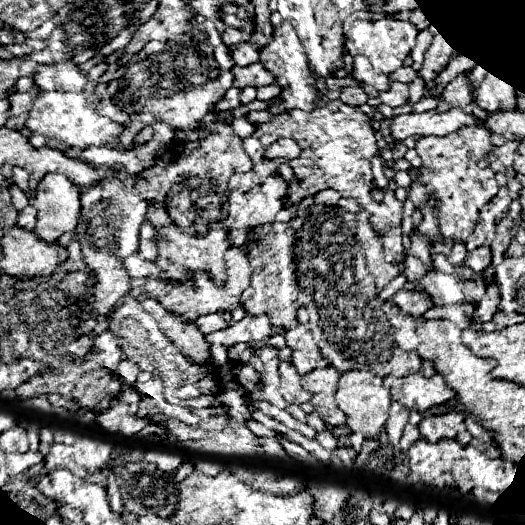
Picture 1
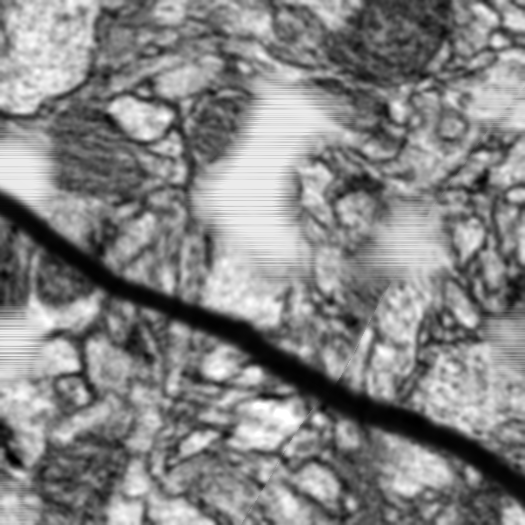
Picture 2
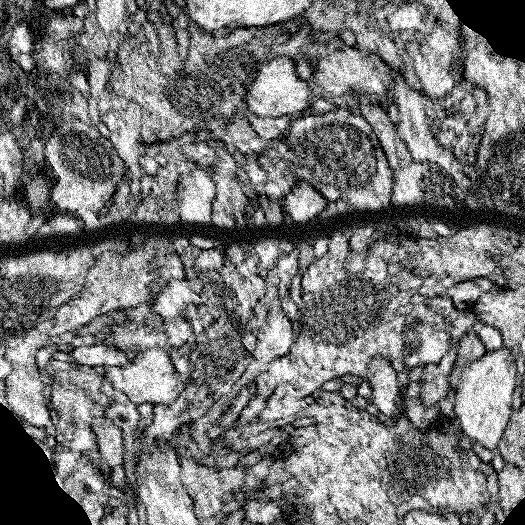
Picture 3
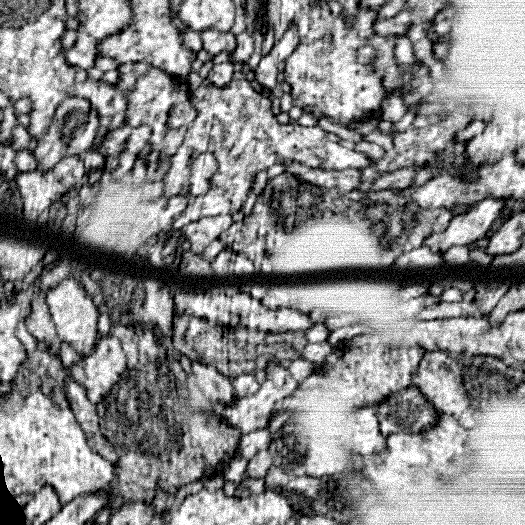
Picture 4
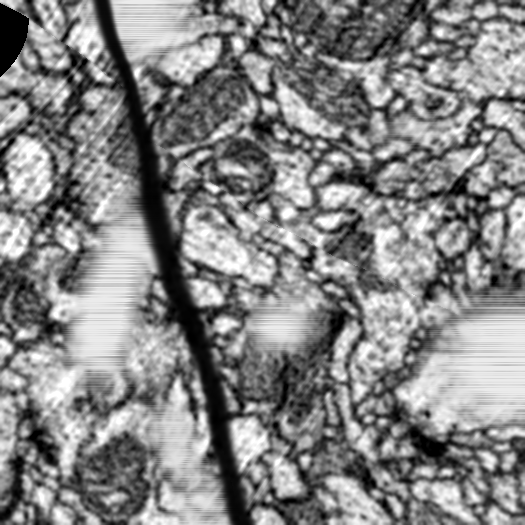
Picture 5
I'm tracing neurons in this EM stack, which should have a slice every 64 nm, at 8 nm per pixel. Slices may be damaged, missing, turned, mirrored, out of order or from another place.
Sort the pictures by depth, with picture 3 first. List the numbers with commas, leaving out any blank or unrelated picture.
3, 2, 5, 4, 1

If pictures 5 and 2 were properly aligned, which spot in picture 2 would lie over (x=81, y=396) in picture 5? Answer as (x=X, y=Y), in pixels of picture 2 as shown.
(x=46, y=406)

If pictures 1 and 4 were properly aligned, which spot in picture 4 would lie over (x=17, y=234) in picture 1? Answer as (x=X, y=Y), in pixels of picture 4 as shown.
(x=76, y=369)

